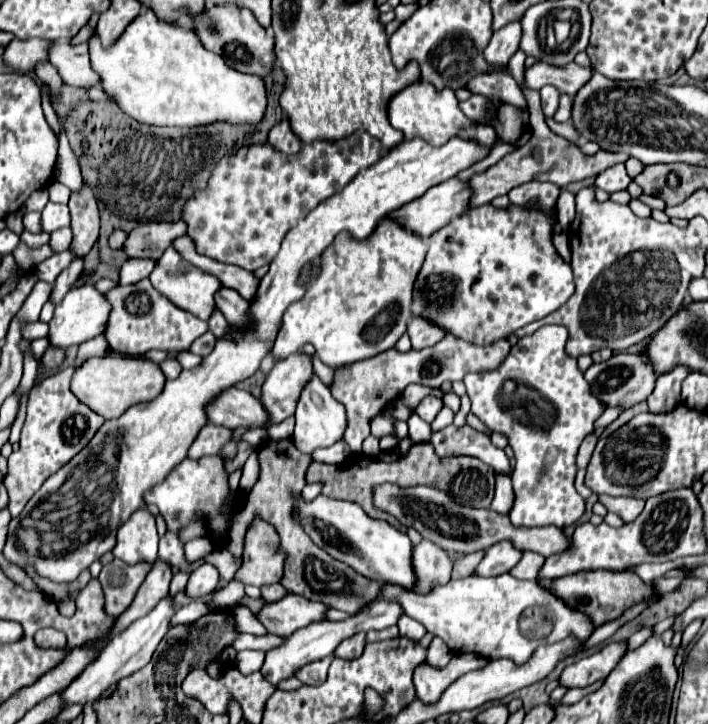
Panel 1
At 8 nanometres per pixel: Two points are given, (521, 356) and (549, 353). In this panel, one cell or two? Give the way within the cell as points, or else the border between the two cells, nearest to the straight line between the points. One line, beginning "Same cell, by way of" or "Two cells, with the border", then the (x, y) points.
Same cell, by way of (528, 367)

